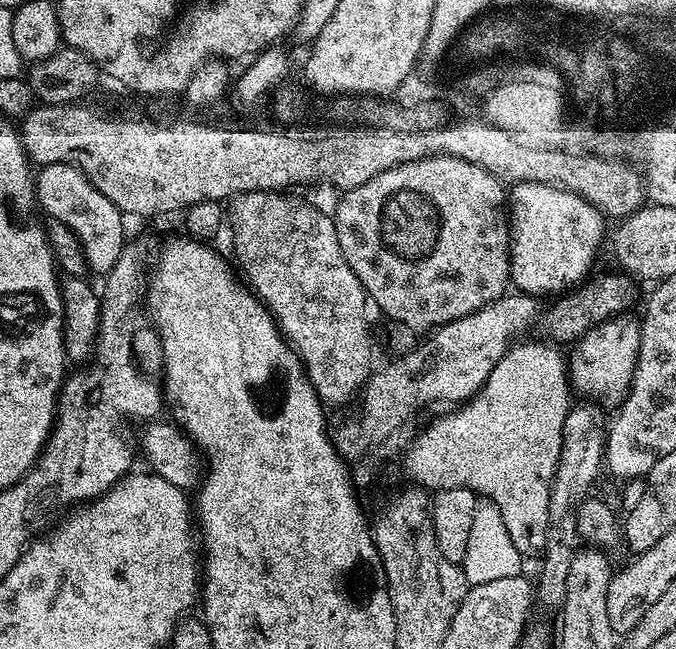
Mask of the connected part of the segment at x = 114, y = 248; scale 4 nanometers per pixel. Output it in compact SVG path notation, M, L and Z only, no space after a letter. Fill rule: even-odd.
M48 162L43 165L35 173L36 182L36 198L41 209L44 208L49 213L47 214L51 219L64 223L69 227L83 244L84 256L87 260L87 267L93 272L101 272L107 274L112 267L118 262L118 254L122 254L126 237L124 237L124 220L119 208L114 202L110 202L110 198L102 191L100 195L96 193L100 190L99 187L90 179L88 173L83 172L71 162Z

